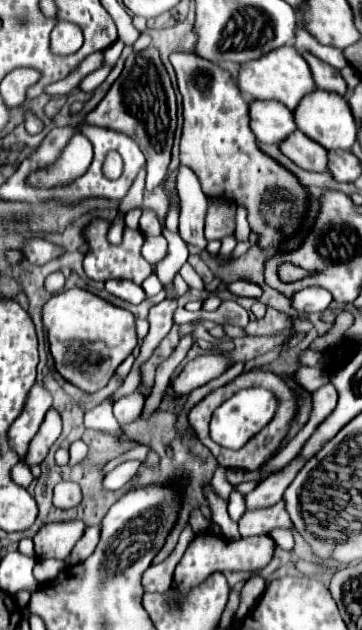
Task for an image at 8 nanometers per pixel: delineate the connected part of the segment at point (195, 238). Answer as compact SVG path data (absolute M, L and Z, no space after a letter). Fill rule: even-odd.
M180 165L178 171L178 195L180 195L180 237L186 243L206 249L204 217L206 195L200 189L200 181L190 167Z

